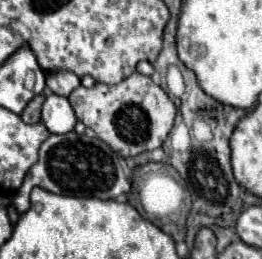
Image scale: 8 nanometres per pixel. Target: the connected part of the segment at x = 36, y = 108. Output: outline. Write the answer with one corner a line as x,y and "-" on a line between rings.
38,96
38,98
32,98
26,106
26,110
20,114
20,118
26,122
26,124
36,124
40,122
40,106
44,102
44,96

